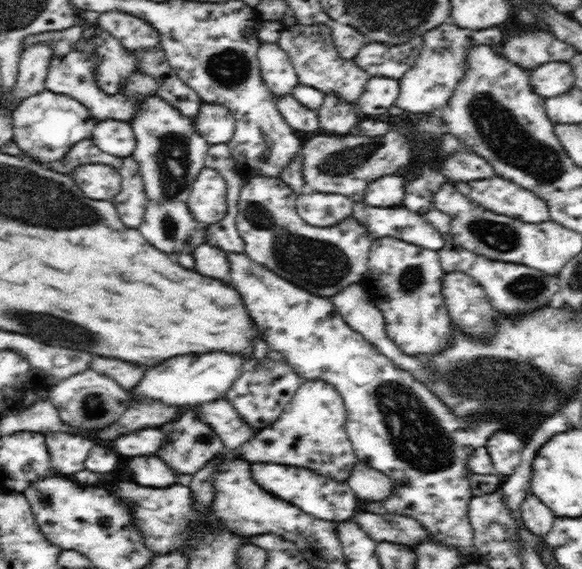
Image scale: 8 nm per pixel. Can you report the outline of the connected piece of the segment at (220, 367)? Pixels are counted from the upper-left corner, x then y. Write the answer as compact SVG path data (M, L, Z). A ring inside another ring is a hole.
M221 352L173 358L173 360L159 364L153 370L146 370L139 386L134 386L132 389L131 399L144 398L144 400L156 400L169 406L189 404L191 407L204 402L225 399L225 392L241 374L243 364L245 364L243 358L221 354Z

